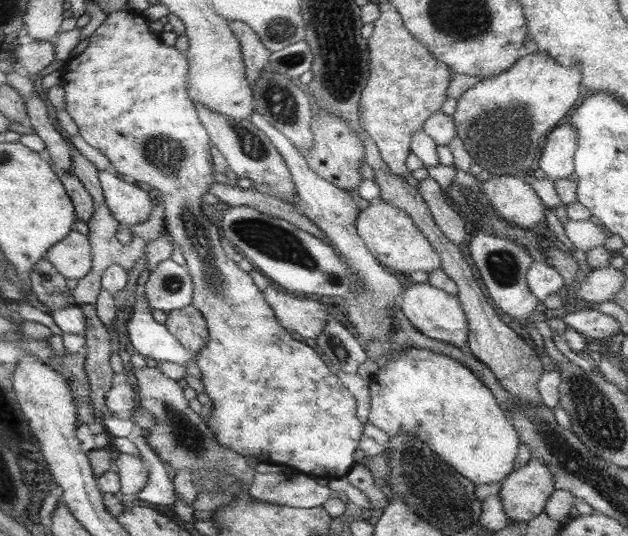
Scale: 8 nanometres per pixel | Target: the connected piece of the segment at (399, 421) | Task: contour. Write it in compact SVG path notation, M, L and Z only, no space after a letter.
M416 347L408 348L403 350L396 356L385 356L387 357L384 368L377 371L375 378L371 380L371 391L372 391L372 408L370 413L370 423L379 429L385 431L390 438L399 435L400 433L408 433L422 439L435 453L447 461L447 463L461 475L471 480L473 484L493 484L497 482L503 483L507 480L508 475L511 475L515 471L515 459L517 459L517 453L519 453L520 435L518 428L511 422L509 413L499 403L490 387L486 386L479 379L478 375L475 375L471 368L461 363L457 359L453 359L450 355L443 355L442 353L435 353L430 349L417 349Z

